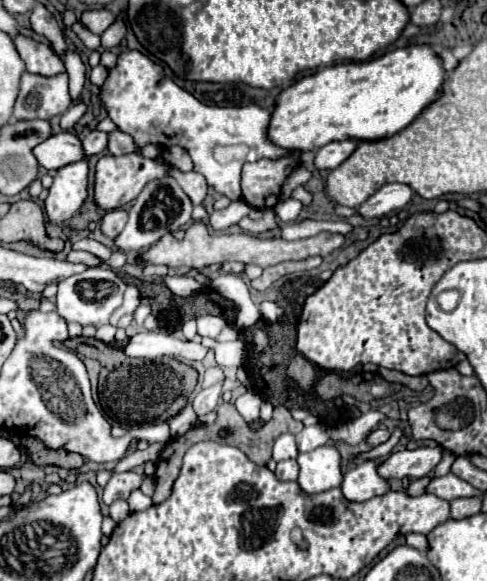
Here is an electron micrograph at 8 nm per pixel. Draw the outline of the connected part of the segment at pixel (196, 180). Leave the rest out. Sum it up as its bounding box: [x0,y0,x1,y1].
[169,167,209,206]

